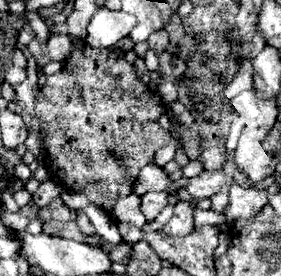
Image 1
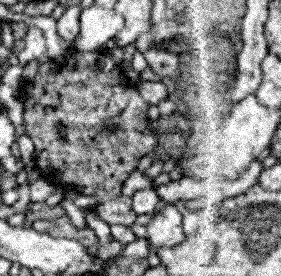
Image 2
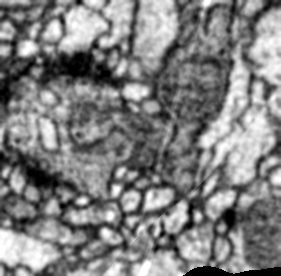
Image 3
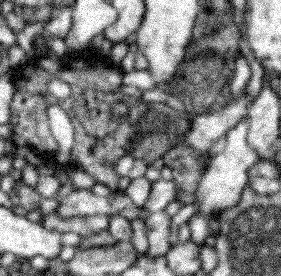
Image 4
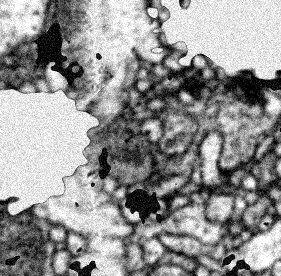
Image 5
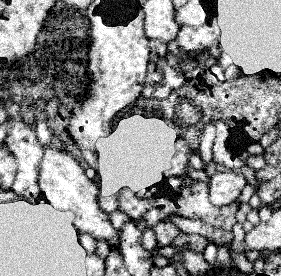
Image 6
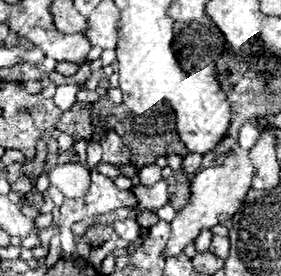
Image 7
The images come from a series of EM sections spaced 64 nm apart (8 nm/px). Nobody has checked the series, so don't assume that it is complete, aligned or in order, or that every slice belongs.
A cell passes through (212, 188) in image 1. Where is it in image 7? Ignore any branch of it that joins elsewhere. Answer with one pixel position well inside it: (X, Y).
(152, 199)

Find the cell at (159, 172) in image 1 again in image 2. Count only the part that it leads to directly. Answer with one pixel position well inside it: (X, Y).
(137, 182)

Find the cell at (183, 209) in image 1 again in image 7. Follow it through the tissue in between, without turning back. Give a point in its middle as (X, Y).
(147, 264)

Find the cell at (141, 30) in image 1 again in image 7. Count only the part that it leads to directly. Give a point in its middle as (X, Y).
(103, 31)

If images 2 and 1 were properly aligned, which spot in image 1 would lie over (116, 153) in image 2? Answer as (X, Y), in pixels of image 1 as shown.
(124, 154)

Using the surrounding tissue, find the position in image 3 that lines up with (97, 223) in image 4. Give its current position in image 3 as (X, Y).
(85, 234)

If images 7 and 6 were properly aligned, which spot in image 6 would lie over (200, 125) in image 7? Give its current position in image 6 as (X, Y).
(93, 133)

